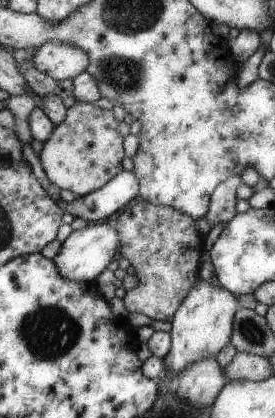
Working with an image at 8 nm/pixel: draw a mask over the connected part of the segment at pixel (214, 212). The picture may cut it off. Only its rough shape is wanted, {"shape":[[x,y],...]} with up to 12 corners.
{"shape":[[241,177],[220,183],[203,221],[211,229],[236,216]]}

